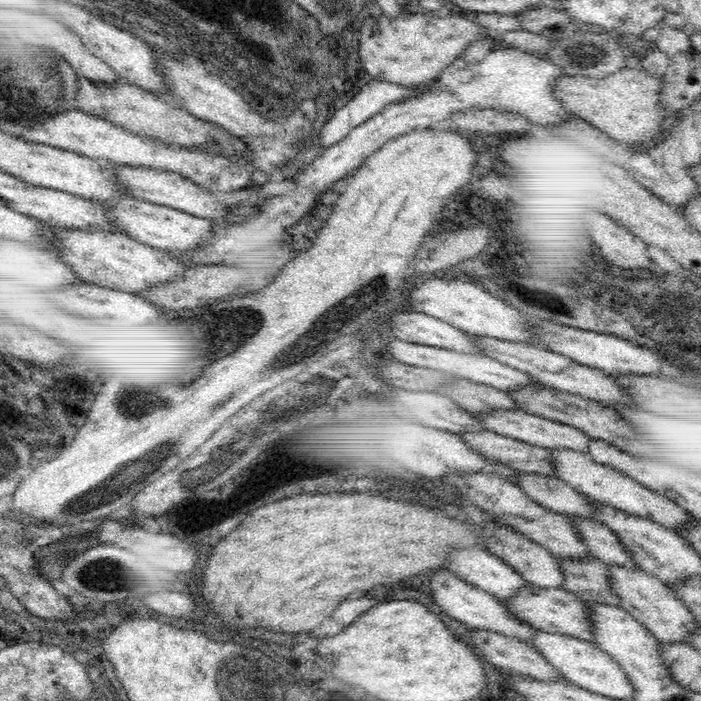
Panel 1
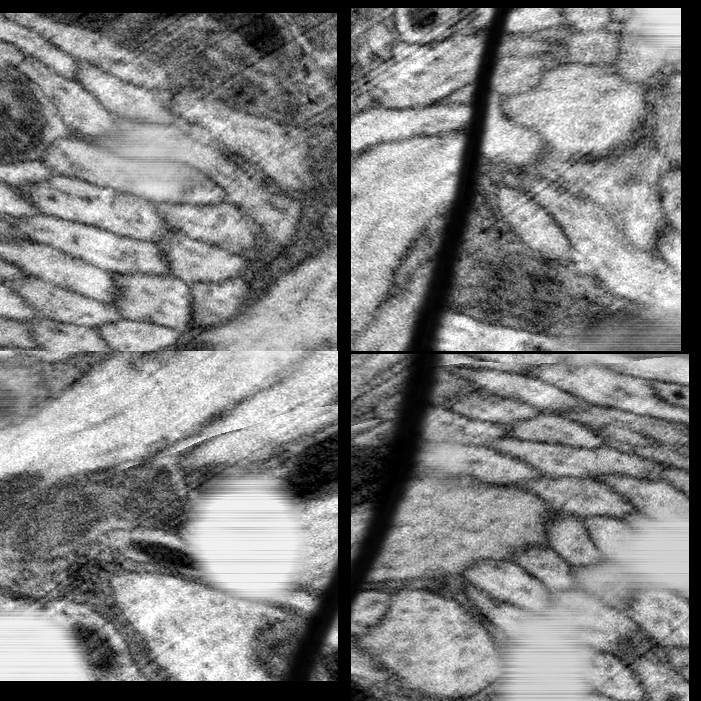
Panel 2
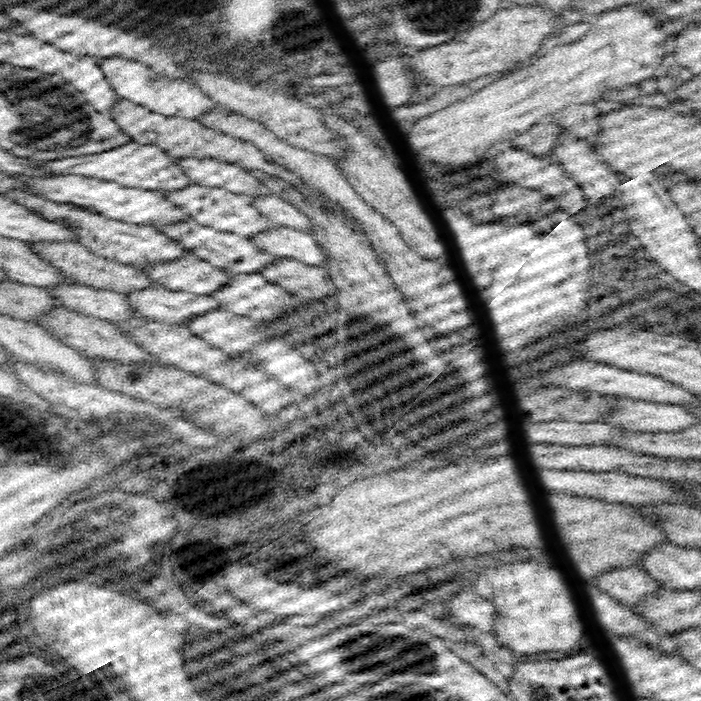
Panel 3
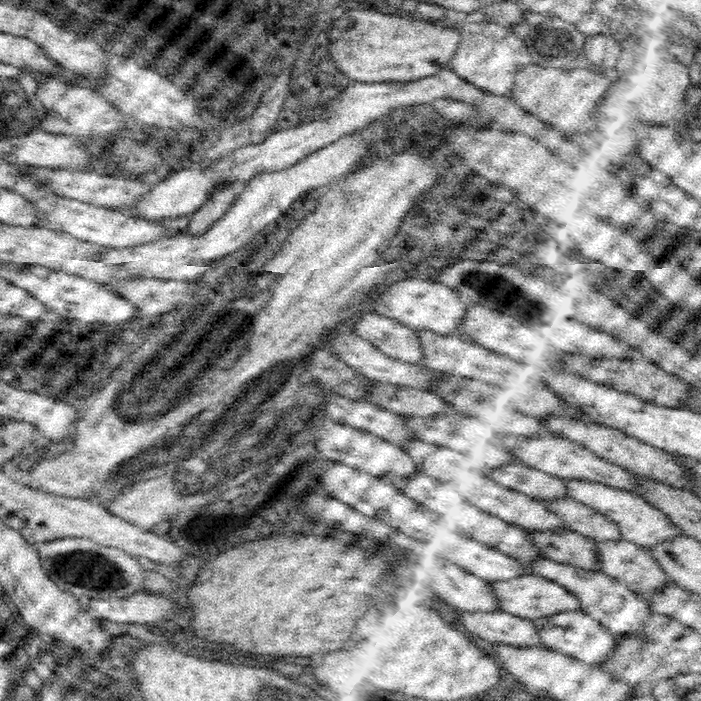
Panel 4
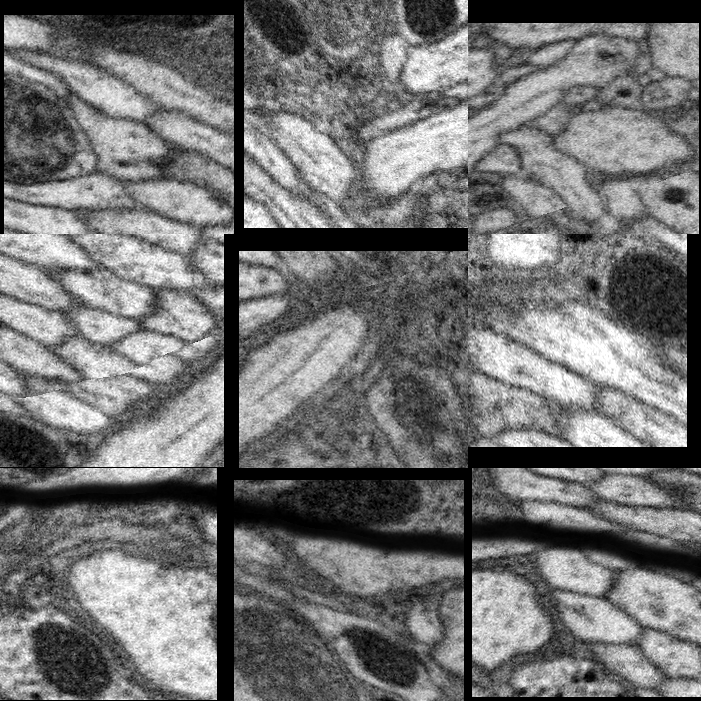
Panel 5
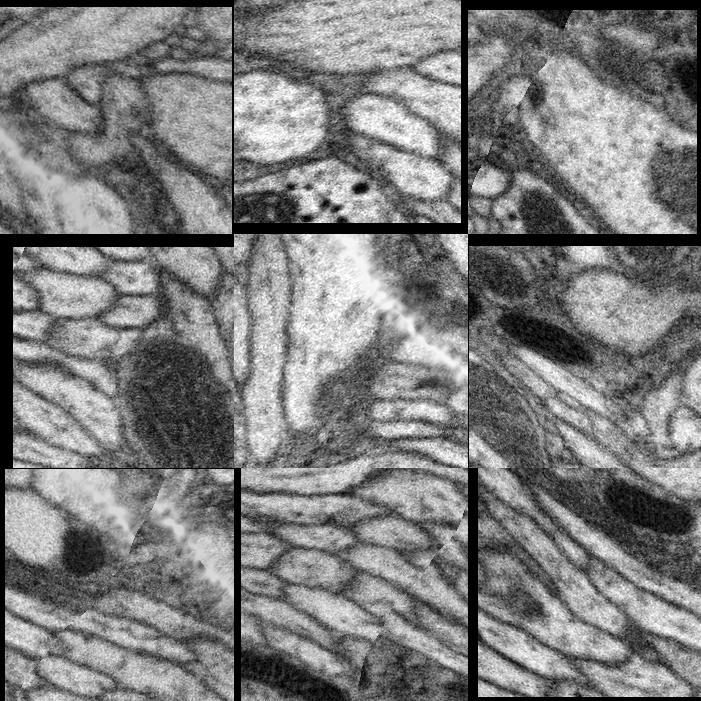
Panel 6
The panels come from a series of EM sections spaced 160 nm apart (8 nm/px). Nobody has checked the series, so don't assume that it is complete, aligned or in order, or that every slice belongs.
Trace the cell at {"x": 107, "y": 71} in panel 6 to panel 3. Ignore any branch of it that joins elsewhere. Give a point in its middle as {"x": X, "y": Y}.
{"x": 542, "y": 139}

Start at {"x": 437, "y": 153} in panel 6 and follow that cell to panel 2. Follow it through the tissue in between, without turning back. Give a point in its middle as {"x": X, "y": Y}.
{"x": 508, "y": 582}

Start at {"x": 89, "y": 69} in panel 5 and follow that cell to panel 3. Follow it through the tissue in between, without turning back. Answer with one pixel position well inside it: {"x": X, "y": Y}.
{"x": 133, "y": 81}

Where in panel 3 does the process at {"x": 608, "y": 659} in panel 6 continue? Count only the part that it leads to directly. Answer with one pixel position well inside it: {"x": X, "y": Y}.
{"x": 37, "y": 117}

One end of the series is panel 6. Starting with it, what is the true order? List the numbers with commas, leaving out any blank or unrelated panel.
6, 3, 5, 2, 1, 4

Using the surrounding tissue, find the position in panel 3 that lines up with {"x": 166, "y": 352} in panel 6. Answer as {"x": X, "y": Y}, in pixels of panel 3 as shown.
{"x": 371, "y": 335}

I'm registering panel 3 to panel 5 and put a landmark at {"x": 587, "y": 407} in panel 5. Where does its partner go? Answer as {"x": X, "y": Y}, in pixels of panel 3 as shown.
{"x": 587, "y": 388}

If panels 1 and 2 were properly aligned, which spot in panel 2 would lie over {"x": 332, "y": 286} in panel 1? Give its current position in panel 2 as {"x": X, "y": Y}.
{"x": 307, "y": 306}

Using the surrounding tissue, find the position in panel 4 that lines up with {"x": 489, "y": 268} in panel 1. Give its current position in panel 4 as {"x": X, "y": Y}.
{"x": 485, "y": 277}

